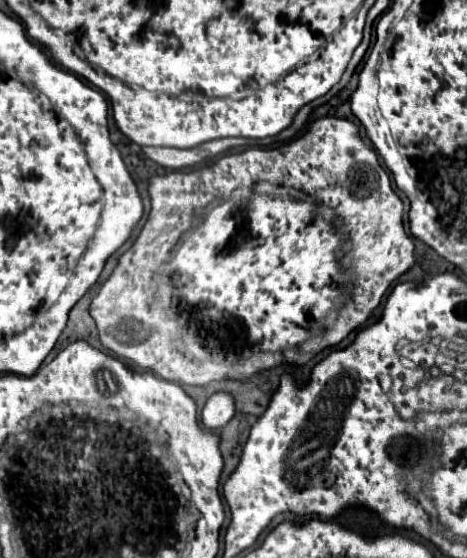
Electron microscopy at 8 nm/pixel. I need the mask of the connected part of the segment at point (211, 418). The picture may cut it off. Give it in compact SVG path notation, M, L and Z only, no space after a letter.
M214 393L202 409L202 425L206 429L220 429L234 417L234 401L226 393Z

